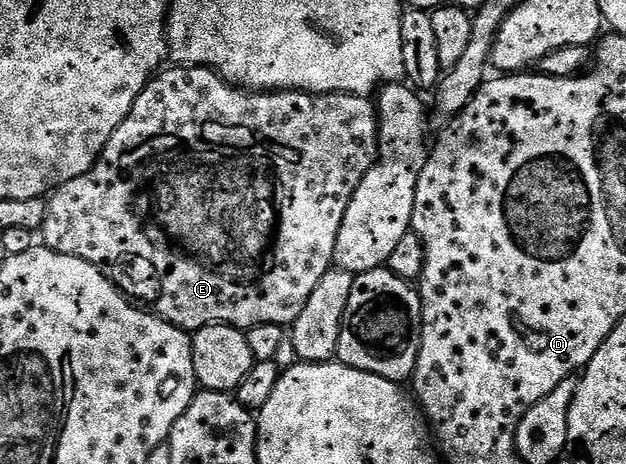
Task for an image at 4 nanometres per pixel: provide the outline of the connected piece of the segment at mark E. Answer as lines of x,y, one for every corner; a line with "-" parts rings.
167,67
158,70
141,90
131,113
101,150
97,164
83,177
67,181
48,196
40,238
45,238
42,239
44,246
55,253
79,257
95,265
121,290
122,295
144,305
160,319
183,331
192,333
216,323
242,329
272,323
291,325
299,313
303,313
303,305
307,305
311,293
315,293
315,285
319,285
334,266
335,241
347,205
351,205
355,189
359,189
363,177
367,177
377,160
381,125
374,100
348,93
315,95
307,91
254,91
233,86
210,67

